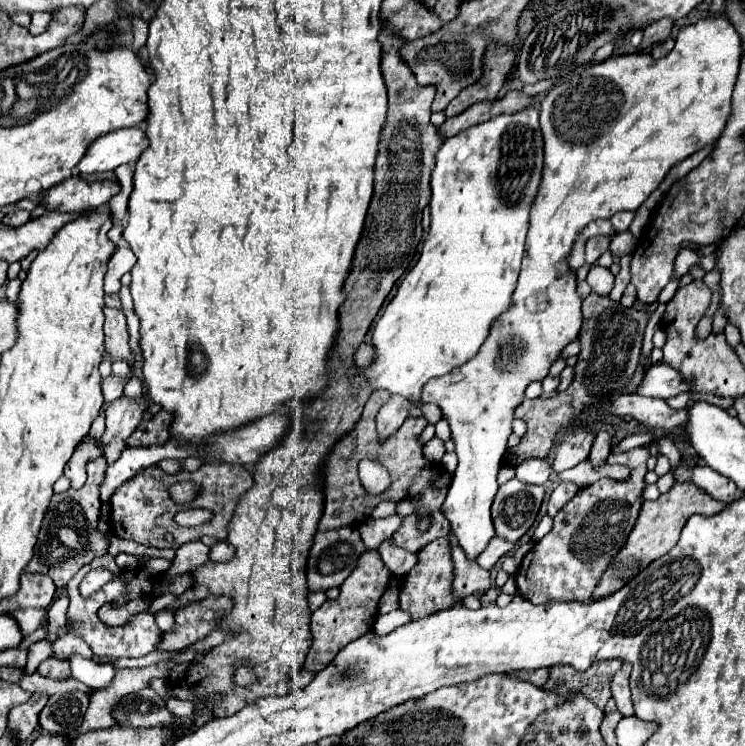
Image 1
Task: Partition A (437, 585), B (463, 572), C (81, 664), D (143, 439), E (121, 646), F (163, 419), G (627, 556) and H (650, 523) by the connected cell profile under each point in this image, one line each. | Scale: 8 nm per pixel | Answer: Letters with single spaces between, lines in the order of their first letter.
A
B
C
D F
E
G H

